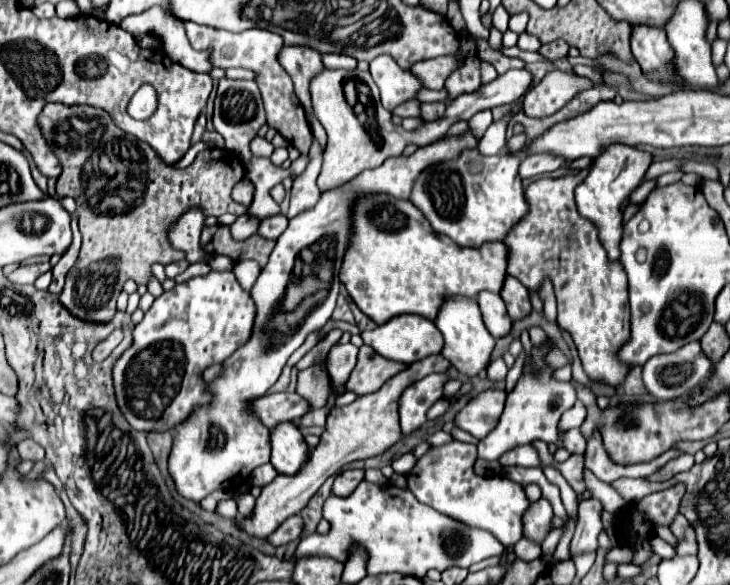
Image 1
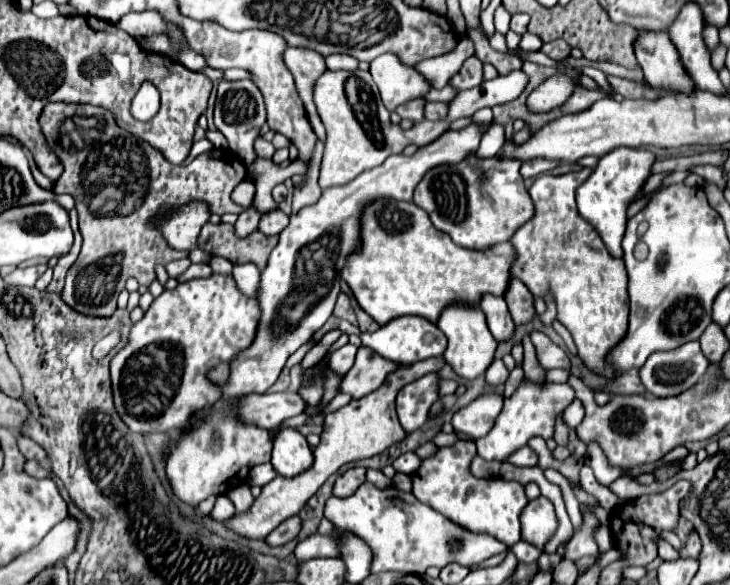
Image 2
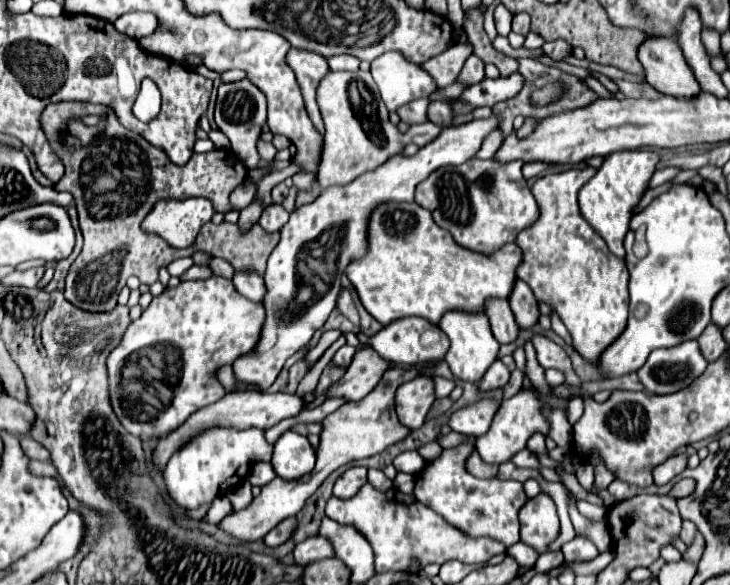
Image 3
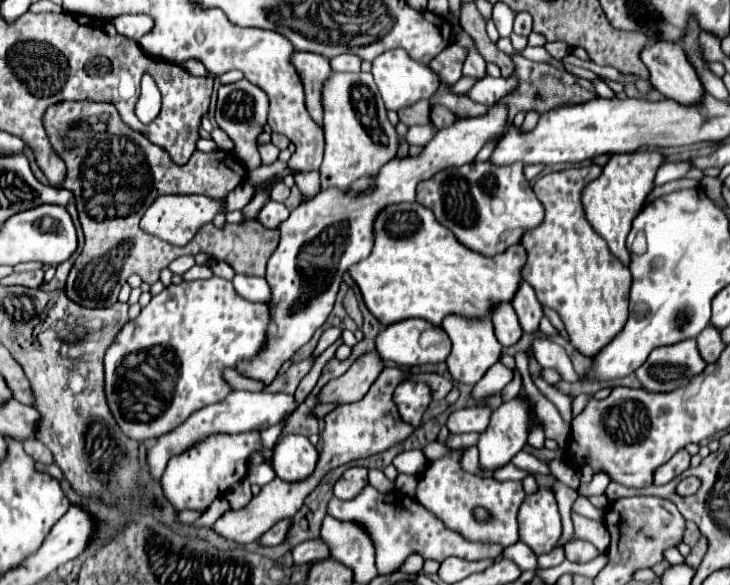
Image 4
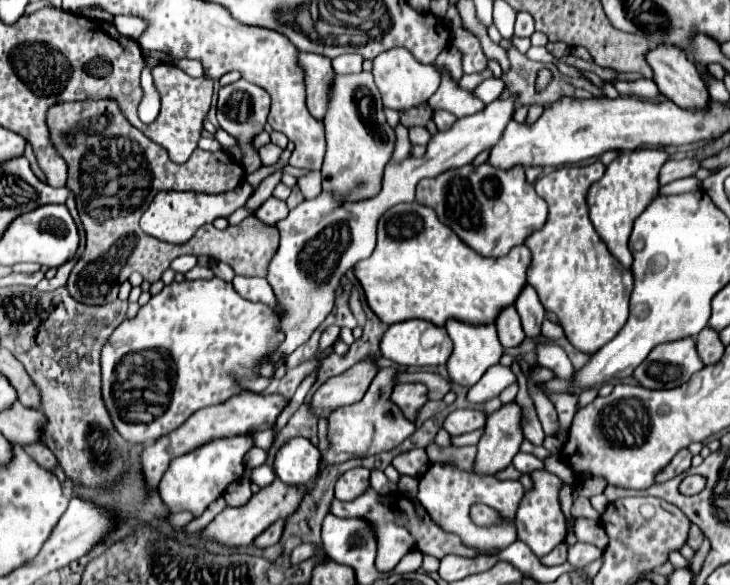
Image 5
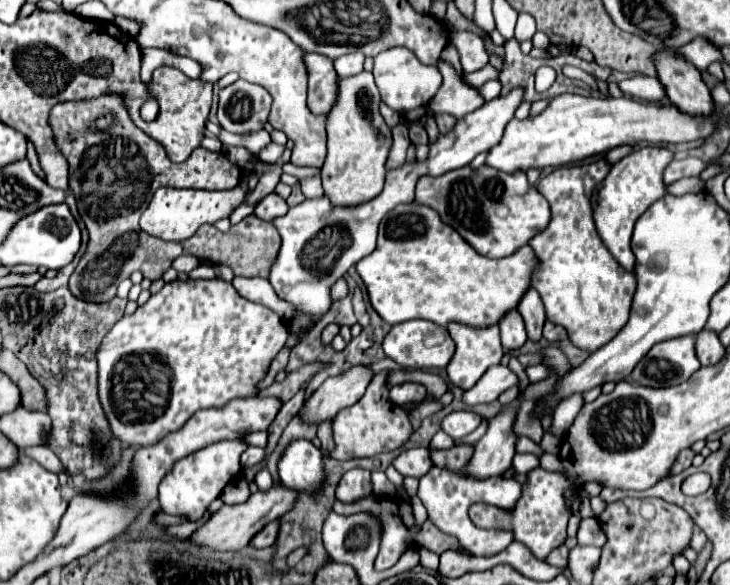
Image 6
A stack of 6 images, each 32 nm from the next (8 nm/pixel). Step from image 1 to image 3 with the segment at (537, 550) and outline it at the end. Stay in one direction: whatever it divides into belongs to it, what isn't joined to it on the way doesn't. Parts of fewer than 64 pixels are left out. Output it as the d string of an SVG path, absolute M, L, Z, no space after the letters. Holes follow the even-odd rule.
M522 541L507 548L506 554L513 556L520 567L534 568L539 554L530 546L526 546Z

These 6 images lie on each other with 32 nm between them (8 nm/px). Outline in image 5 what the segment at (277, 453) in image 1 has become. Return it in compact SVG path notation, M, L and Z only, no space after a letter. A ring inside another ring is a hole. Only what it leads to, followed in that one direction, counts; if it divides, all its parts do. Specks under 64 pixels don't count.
M290 438L276 456L276 476L288 486L304 486L320 478L322 454L306 438Z

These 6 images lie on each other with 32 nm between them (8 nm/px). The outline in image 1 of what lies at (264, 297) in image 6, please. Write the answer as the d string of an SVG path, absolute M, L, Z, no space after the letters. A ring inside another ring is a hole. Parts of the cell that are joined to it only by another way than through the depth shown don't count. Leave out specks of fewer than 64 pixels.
M240 262L240 264L234 264L234 276L238 280L238 284L246 290L246 292L252 292L254 284L256 284L256 278L260 276L260 266L256 262Z

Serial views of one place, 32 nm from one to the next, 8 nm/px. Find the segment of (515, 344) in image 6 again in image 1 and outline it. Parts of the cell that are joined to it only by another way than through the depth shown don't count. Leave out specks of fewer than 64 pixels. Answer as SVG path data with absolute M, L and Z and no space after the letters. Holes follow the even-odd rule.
M480 292L478 304L480 304L488 332L492 332L496 340L508 336L512 330L512 320L504 308L504 300L500 300L500 296L492 292Z

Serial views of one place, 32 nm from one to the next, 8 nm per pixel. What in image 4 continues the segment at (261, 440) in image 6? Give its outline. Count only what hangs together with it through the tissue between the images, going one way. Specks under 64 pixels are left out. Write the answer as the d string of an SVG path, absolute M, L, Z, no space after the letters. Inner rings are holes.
M288 421L281 422L274 426L271 426L270 428L267 428L266 430L260 431L261 440L264 447L272 449L273 446L275 446L287 422Z

